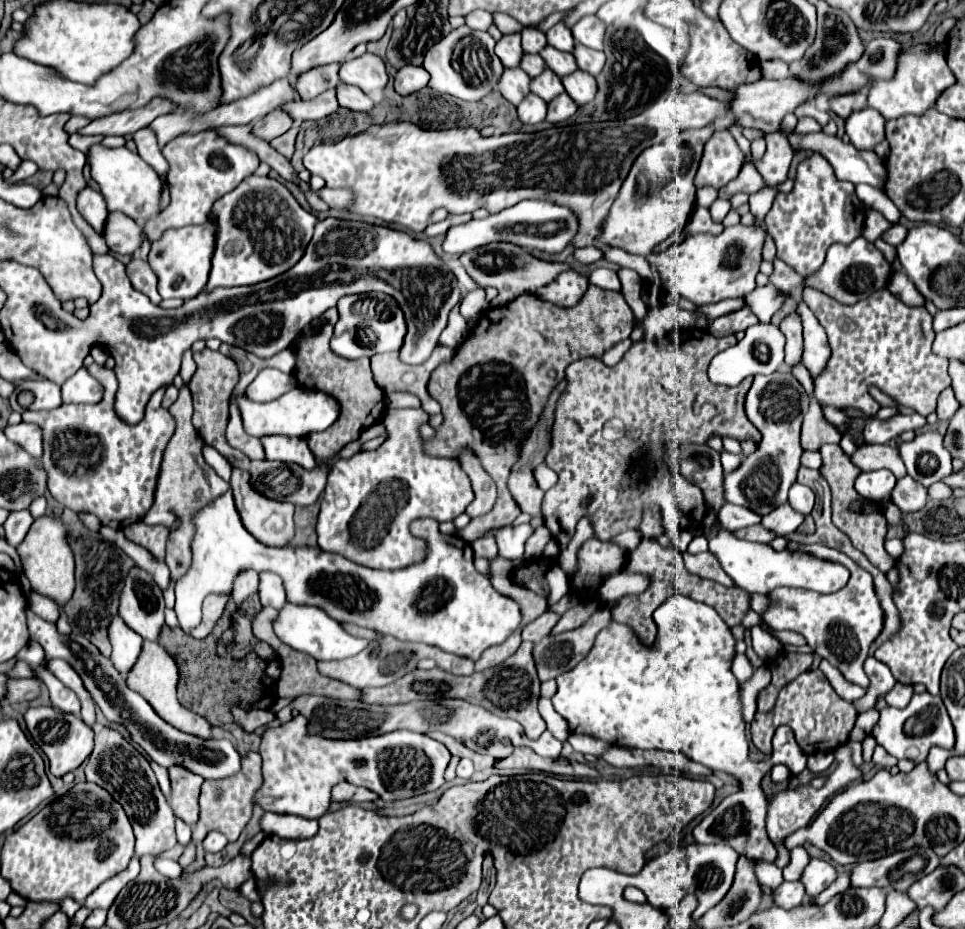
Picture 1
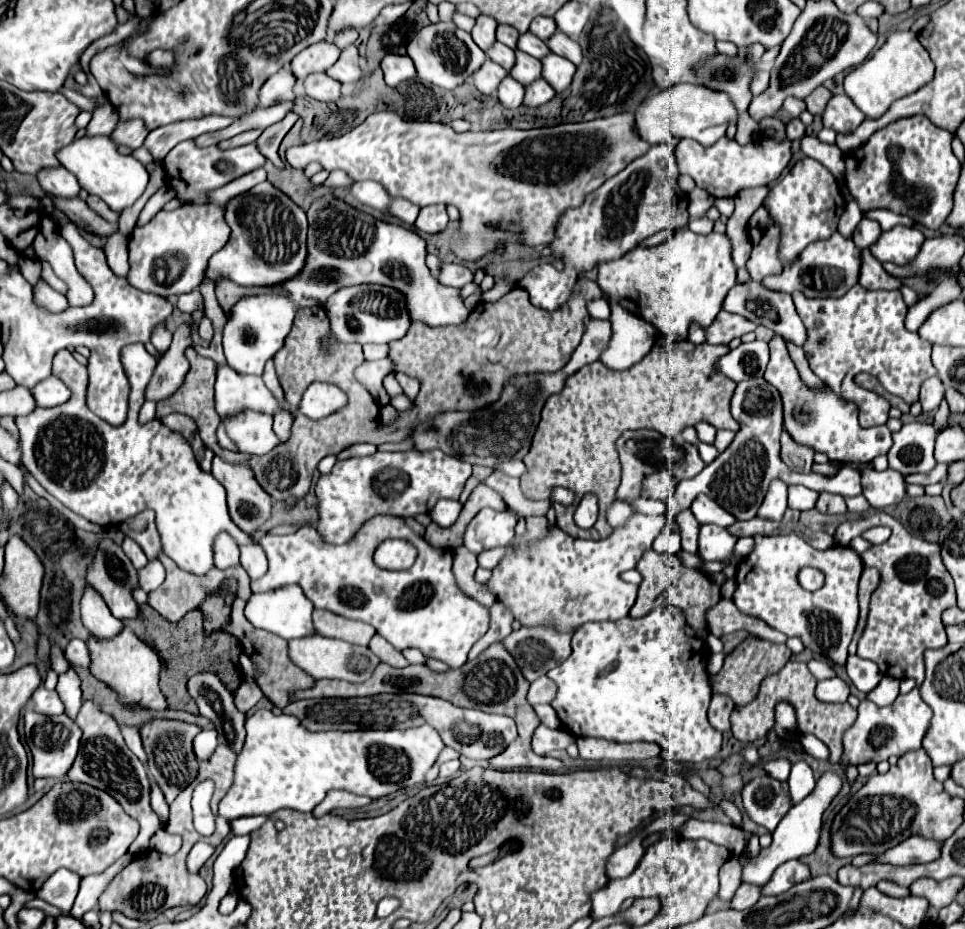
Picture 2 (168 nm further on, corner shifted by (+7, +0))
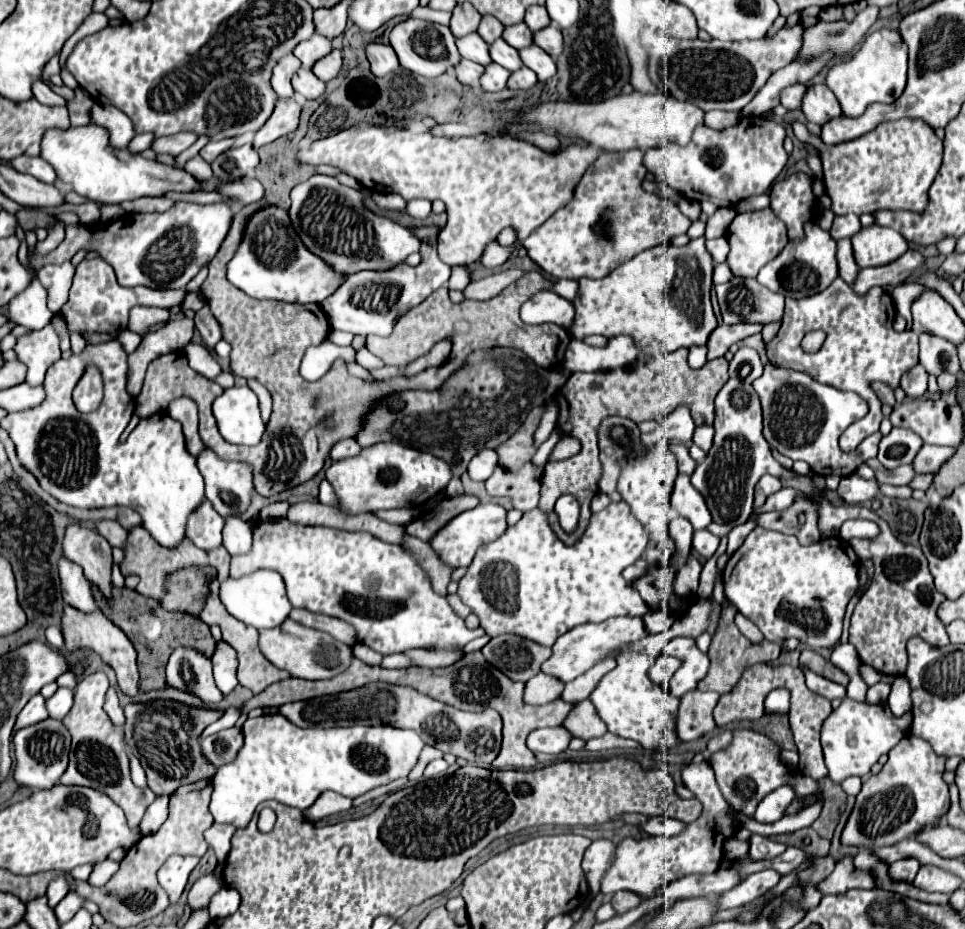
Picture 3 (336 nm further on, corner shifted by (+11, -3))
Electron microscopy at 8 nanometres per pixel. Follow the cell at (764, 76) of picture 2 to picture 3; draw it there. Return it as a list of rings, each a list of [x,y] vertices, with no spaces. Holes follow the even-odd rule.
[[[903,118],[899,122],[885,122],[857,140],[843,142],[833,148],[823,146],[823,142],[811,136],[807,126],[801,122],[791,122],[791,128],[797,140],[819,148],[823,182],[833,200],[835,214],[853,212],[863,216],[877,210],[907,210],[921,214],[927,208],[929,188],[943,162],[943,142],[923,120]]]

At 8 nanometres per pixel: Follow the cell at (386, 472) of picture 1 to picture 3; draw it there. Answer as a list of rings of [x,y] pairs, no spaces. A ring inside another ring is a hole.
[[[381,442],[379,446],[363,448],[359,456],[345,458],[339,462],[333,462],[327,468],[327,480],[331,482],[335,496],[337,496],[337,508],[345,516],[355,514],[373,514],[377,510],[391,510],[391,508],[415,508],[425,504],[427,500],[435,498],[439,492],[443,492],[453,478],[451,466],[429,454],[415,448],[407,448],[403,444],[391,444]]]

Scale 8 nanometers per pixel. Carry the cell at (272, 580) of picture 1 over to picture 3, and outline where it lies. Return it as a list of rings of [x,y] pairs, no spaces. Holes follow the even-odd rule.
[[[227,518],[223,528],[223,546],[231,556],[243,556],[253,546],[253,524],[241,518]]]

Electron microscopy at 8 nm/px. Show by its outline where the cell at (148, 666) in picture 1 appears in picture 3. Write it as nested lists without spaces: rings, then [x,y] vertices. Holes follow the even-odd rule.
[[[65,606],[65,614],[63,614],[63,636],[65,636],[65,648],[69,652],[77,652],[77,650],[91,650],[95,654],[101,656],[101,660],[105,664],[109,664],[115,674],[117,674],[117,682],[119,688],[127,694],[127,696],[137,696],[139,694],[139,670],[137,670],[137,652],[131,644],[131,640],[123,634],[123,630],[119,630],[111,620],[107,620],[99,610],[95,614],[79,614],[79,610]]]

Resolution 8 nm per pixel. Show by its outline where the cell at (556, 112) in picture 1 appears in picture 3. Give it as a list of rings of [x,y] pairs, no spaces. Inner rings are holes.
[[[529,68],[517,70],[515,74],[511,74],[511,78],[509,78],[509,82],[507,82],[509,90],[529,90],[529,88],[533,88],[535,84],[537,84],[537,76],[535,76],[535,72],[531,72]]]

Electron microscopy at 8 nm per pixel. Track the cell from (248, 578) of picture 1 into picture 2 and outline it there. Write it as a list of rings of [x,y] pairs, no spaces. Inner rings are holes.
[[[225,531],[219,533],[215,537],[215,565],[219,569],[227,569],[227,567],[237,565],[237,563],[239,563],[239,547],[237,547],[237,543]]]

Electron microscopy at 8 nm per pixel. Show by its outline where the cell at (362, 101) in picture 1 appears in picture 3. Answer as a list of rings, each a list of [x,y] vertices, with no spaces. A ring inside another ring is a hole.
[[[303,68],[295,74],[293,88],[297,94],[305,96],[307,100],[315,100],[325,94],[325,84],[311,70],[303,70]]]

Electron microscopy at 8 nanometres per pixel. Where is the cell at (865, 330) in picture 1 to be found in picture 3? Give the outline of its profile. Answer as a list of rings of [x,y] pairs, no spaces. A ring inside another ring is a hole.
[[[837,278],[821,294],[785,302],[785,316],[777,338],[767,344],[769,362],[809,374],[821,384],[829,384],[839,390],[851,390],[859,394],[867,404],[869,412],[865,418],[851,424],[839,438],[841,450],[855,450],[863,438],[875,434],[881,424],[881,406],[871,390],[871,382],[879,380],[891,388],[899,388],[901,376],[919,364],[919,336],[893,330],[895,306],[883,288],[871,288],[867,294],[853,292],[841,278]],[[811,330],[823,330],[827,340],[817,354],[807,354],[801,348],[801,340]]]

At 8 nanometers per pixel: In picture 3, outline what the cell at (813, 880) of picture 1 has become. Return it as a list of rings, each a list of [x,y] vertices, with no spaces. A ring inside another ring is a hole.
[[[761,870],[761,872],[749,874],[739,886],[735,886],[735,890],[721,894],[719,904],[721,904],[721,908],[745,906],[745,904],[761,898],[771,888],[775,888],[781,882],[781,878],[783,878],[783,874],[779,874],[777,870]]]

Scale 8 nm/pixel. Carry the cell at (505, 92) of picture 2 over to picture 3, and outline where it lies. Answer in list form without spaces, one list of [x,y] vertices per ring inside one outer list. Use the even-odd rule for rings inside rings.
[[[493,62],[491,66],[485,66],[485,74],[483,74],[481,86],[487,92],[501,92],[501,90],[507,88],[509,76],[511,76],[511,72],[503,70],[503,66],[499,66],[499,64]]]

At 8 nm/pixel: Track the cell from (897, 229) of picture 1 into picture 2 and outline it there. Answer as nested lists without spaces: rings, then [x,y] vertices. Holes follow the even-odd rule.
[[[863,217],[863,219],[859,221],[859,225],[857,225],[857,229],[853,231],[851,239],[853,239],[853,243],[855,243],[859,249],[867,249],[871,243],[877,241],[879,235],[881,235],[879,223]]]

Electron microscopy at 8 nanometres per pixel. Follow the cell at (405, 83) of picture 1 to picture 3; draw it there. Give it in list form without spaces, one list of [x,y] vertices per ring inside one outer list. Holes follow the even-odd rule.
[[[369,44],[365,50],[367,50],[367,60],[371,64],[371,72],[379,78],[395,72],[401,66],[399,58],[395,56],[395,50],[391,46]]]

